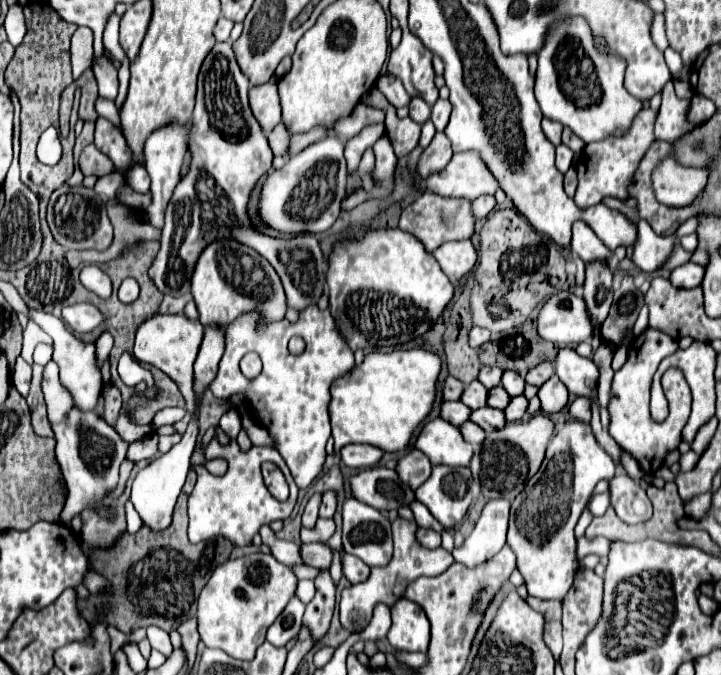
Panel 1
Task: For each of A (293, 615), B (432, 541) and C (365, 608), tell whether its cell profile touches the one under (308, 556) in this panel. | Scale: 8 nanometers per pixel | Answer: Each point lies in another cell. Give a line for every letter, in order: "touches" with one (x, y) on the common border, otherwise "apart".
A: apart
B: apart
C: apart

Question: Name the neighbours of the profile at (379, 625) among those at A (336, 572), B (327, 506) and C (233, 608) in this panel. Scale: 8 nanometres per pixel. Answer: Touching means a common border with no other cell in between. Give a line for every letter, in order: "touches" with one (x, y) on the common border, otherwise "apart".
A: apart
B: apart
C: apart

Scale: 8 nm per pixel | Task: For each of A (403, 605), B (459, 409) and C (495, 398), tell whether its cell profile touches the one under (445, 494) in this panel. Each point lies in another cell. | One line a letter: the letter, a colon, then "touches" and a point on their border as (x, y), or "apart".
A: apart
B: apart
C: apart

